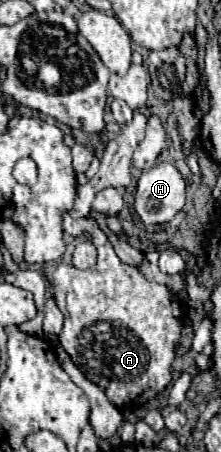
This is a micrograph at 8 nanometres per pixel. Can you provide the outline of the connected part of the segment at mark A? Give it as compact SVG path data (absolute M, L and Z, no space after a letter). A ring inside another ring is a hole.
M68 213L63 217L63 230L73 237L86 233L92 235L92 243L98 251L94 269L76 269L74 265L58 265L54 271L54 299L64 315L64 329L58 335L60 345L78 365L78 369L96 385L100 385L106 397L116 407L136 407L152 401L172 381L172 361L182 329L182 313L172 305L174 297L166 285L148 281L136 267L122 263L106 235L96 227L94 219L72 219Z

